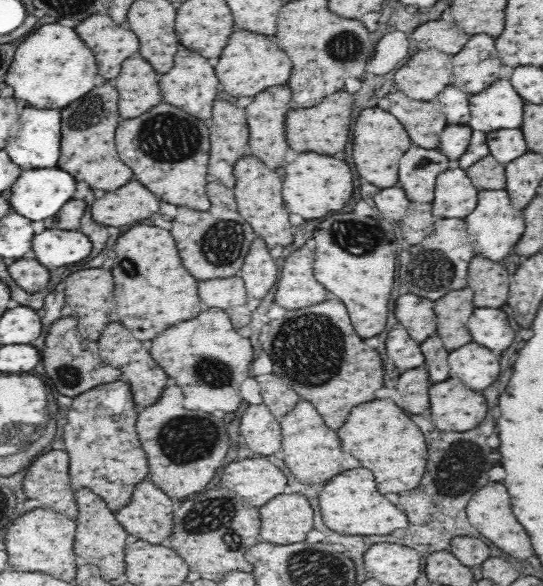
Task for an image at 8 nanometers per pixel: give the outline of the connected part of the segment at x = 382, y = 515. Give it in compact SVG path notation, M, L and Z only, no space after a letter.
M366 468L348 470L338 474L336 478L330 478L324 484L324 490L319 492L318 499L324 524L342 535L384 536L401 532L408 526L406 514L400 512L394 504L390 504L386 498L382 500L382 496L376 492L372 472Z

